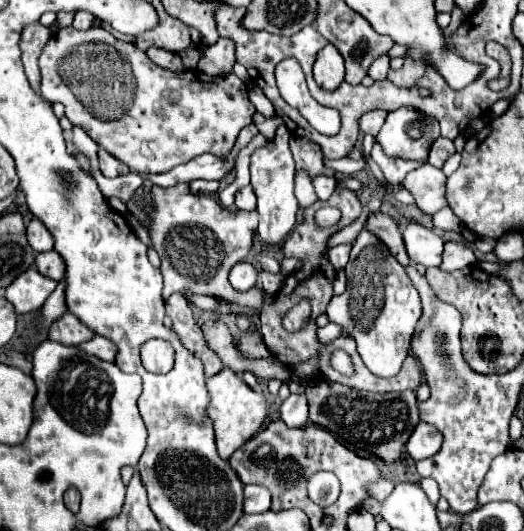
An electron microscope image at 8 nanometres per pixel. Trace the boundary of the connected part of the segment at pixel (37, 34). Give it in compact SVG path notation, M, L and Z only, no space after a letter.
M32 22L30 26L24 26L22 30L22 42L20 42L20 50L22 50L22 62L26 68L26 76L30 80L30 86L38 92L38 82L40 82L40 72L38 72L38 56L46 44L46 40L50 38L50 28L42 26L40 22Z

